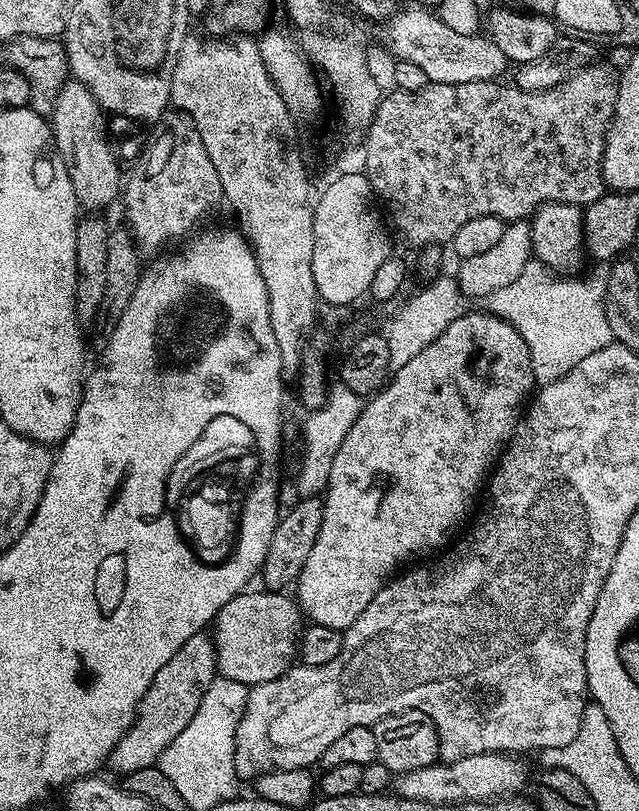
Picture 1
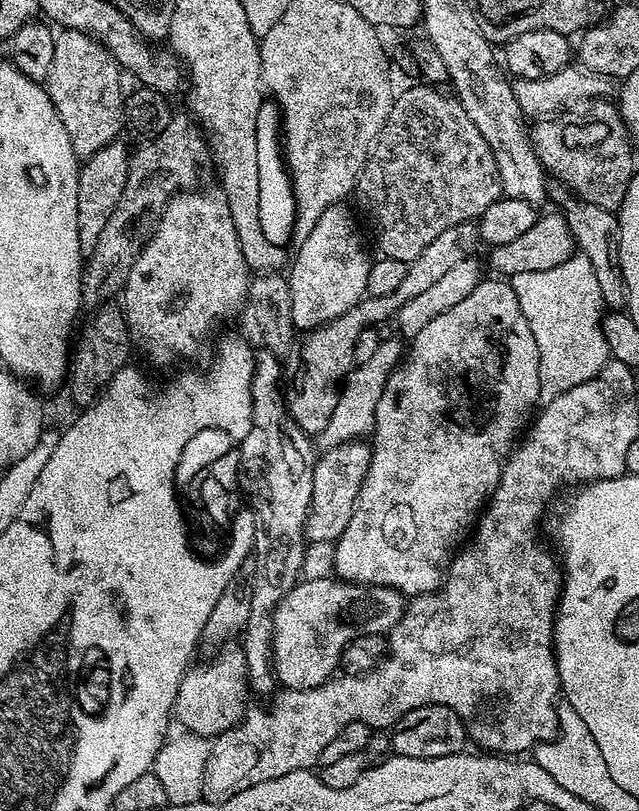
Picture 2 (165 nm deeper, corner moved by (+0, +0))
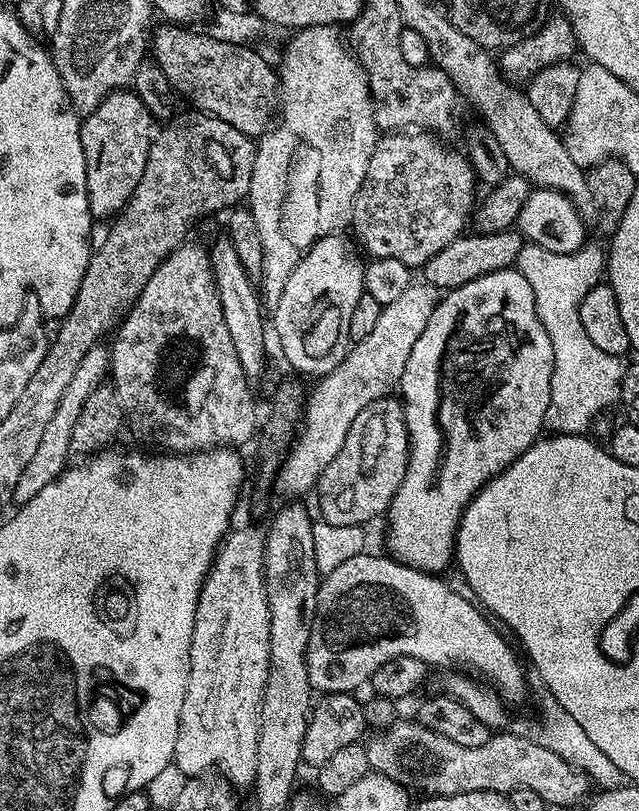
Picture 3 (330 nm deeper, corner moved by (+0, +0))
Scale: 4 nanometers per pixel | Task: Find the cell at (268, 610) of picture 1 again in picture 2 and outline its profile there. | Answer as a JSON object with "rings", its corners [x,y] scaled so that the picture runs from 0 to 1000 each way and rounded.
{"rings":[[[520,710],[471,714],[426,756],[426,825],[432,827],[433,840],[446,850],[485,851],[504,846],[512,838],[521,837],[523,830],[532,824],[532,813],[541,797],[554,792],[554,787],[612,779],[613,773],[629,762],[634,748],[632,731],[615,725],[554,720]]]}

